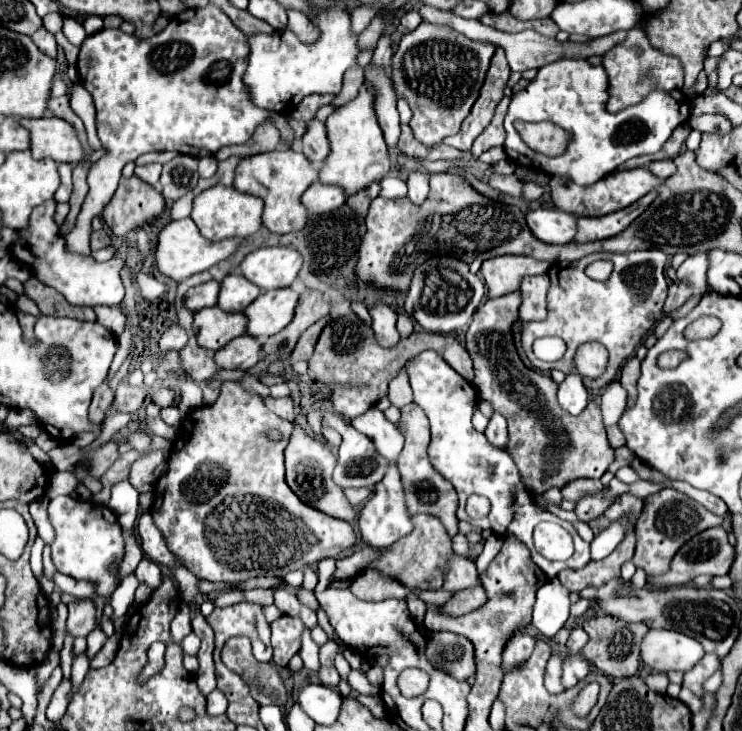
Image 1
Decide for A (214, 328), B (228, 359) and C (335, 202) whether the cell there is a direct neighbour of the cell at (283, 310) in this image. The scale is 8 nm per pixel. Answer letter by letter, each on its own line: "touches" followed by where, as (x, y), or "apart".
A: touches (247, 320)
B: touches (253, 336)
C: apart

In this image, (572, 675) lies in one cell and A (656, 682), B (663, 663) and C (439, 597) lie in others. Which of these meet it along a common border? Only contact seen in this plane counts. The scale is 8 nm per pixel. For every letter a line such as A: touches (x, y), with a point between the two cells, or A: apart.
A: apart
B: apart
C: apart

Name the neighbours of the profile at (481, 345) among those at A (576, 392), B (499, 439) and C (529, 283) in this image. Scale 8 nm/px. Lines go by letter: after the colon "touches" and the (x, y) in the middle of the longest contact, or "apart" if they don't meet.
A: touches (562, 408)
B: touches (506, 423)
C: touches (520, 304)

